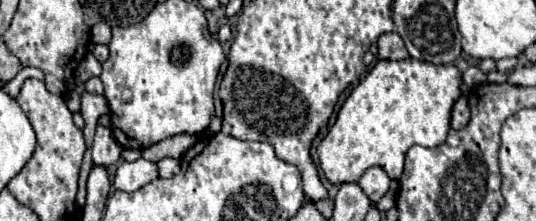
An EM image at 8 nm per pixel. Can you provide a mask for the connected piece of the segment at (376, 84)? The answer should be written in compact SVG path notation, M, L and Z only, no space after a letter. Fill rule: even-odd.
M418 58L406 60L380 60L368 76L352 90L342 104L336 124L318 146L320 166L332 184L358 182L370 166L382 166L392 180L400 178L404 170L404 156L410 146L438 146L446 140L450 130L450 112L454 102L462 96L462 72L454 64L432 64Z

